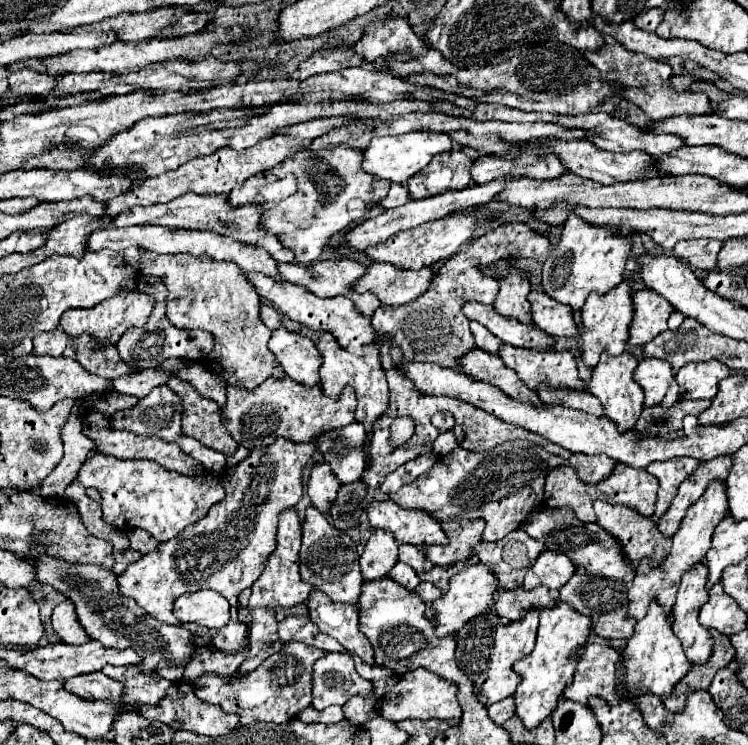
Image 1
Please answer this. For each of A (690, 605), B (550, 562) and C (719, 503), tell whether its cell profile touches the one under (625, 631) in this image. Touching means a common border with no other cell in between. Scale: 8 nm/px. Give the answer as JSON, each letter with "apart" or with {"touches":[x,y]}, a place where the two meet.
{"A":"apart","B":{"touches":[566,581]},"C":{"touches":[628,604]}}

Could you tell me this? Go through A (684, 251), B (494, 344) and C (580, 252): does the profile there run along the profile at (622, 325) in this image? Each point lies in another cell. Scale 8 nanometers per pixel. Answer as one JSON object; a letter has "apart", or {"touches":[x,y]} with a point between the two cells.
{"A":"apart","B":"apart","C":{"touches":[600,293]}}

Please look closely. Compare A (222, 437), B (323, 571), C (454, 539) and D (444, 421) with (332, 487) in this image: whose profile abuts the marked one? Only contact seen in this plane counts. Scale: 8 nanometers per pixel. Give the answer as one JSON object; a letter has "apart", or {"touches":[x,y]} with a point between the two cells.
{"A":"apart","B":{"touches":[319,511]},"C":"apart","D":"apart"}

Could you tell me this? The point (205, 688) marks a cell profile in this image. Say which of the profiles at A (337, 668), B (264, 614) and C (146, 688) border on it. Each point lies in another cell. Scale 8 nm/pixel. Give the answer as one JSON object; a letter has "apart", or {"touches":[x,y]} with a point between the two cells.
{"A":{"touches":[312,677]},"B":{"touches":[259,664]},"C":"apart"}

